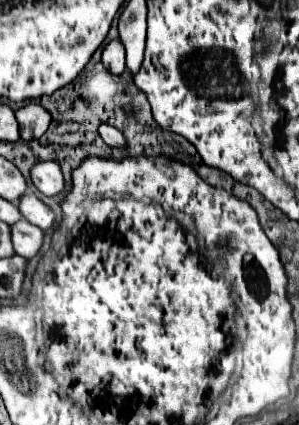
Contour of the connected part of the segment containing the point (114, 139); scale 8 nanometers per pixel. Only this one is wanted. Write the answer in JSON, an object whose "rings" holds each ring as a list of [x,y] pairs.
{"rings":[[[100,124],[98,132],[100,132],[102,140],[104,140],[110,148],[118,148],[118,150],[124,150],[124,148],[126,148],[126,138],[124,138],[124,134],[122,134],[120,130],[116,130],[114,126],[110,126],[110,124]]]}

